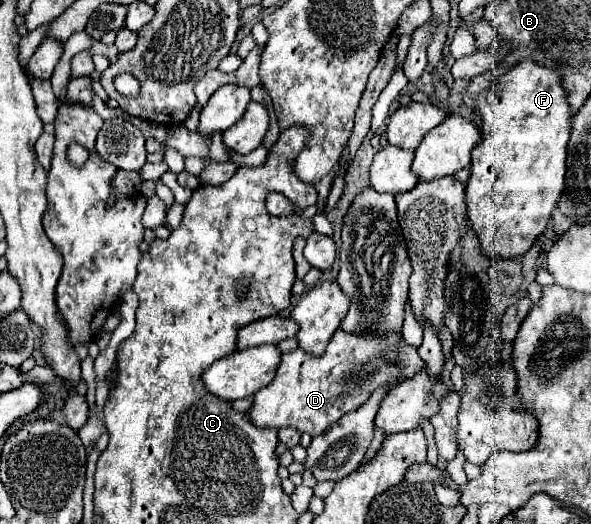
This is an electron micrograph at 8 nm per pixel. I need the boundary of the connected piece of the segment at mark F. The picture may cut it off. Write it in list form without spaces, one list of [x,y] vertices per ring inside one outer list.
[[[526,59],[512,67],[492,93],[480,93],[476,113],[482,120],[482,141],[472,151],[470,179],[466,183],[466,215],[478,235],[480,247],[490,259],[514,259],[528,253],[534,241],[544,233],[546,223],[564,191],[566,143],[570,139],[570,105],[562,89],[562,77]]]

